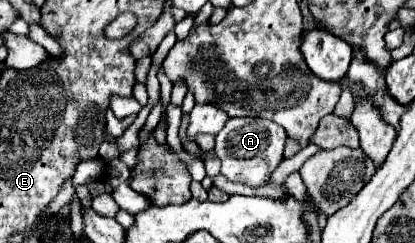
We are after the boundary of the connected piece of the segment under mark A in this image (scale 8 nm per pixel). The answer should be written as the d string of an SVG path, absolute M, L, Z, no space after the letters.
M241 117L241 119L229 119L225 127L215 135L213 153L221 159L221 173L229 181L243 183L257 189L269 185L271 173L283 161L285 143L287 143L287 133L275 121Z

